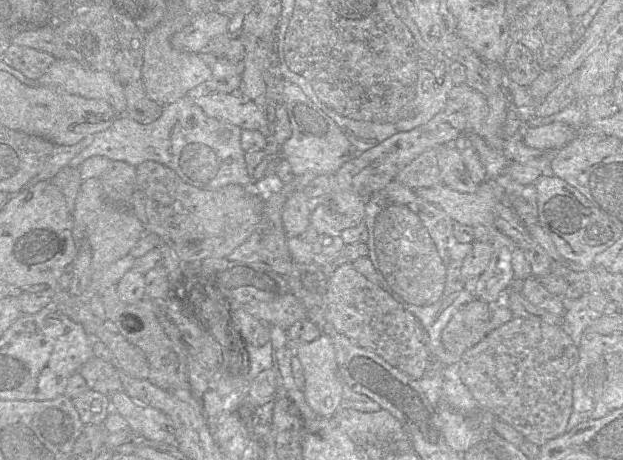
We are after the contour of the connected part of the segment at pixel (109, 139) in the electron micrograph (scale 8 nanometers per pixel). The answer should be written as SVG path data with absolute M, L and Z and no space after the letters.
M185 97L176 103L164 106L160 118L151 124L143 125L126 116L119 116L109 129L89 135L75 145L56 145L44 169L25 187L52 180L66 166L79 168L93 156L103 156L111 161L121 161L134 167L154 161L172 169L185 183L206 191L214 191L227 185L247 186L252 180L246 169L246 153L241 148L242 131L236 125L208 117L196 104L195 99Z

